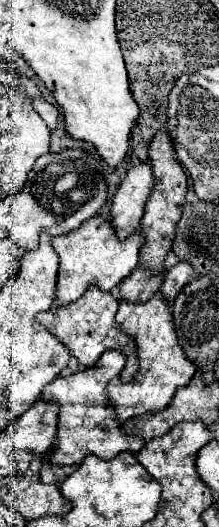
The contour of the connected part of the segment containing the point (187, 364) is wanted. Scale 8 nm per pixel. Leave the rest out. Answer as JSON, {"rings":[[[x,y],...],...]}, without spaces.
{"rings":[[[155,293],[149,301],[143,303],[123,301],[119,303],[115,319],[131,337],[135,337],[141,369],[129,383],[123,383],[121,379],[111,381],[111,401],[115,403],[115,407],[119,407],[119,415],[123,415],[123,421],[141,415],[141,411],[161,411],[163,407],[167,407],[167,403],[171,403],[177,387],[187,385],[197,371],[195,363],[179,345],[171,315],[171,303],[163,299],[161,293]]]}

